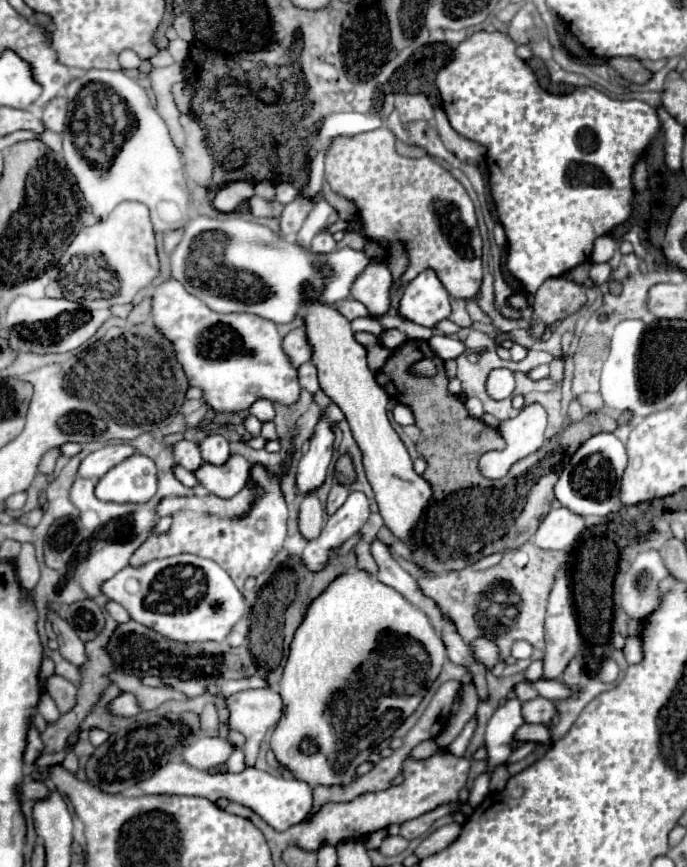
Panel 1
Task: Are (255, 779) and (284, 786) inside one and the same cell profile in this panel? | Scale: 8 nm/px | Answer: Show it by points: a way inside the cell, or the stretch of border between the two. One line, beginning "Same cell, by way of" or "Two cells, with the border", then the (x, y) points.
Same cell, by way of (258, 787)

